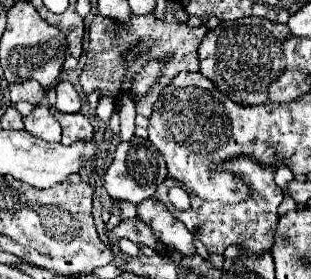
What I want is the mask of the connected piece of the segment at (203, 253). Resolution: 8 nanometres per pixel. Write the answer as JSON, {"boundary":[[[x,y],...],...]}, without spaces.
{"boundary":[[[149,198],[143,204],[139,204],[137,216],[143,222],[147,222],[159,236],[159,240],[165,240],[165,244],[171,250],[177,250],[183,256],[199,254],[201,258],[209,258],[207,248],[199,240],[195,240],[195,236],[191,236],[186,226],[181,221],[175,220],[155,198]]]}

